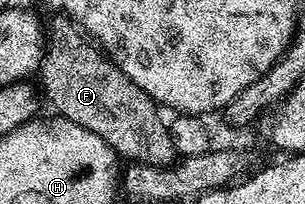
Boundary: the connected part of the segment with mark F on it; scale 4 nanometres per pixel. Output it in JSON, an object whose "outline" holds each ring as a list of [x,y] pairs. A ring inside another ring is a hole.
{"outline":[[[61,17],[48,23],[46,54],[42,57],[40,91],[46,99],[59,111],[61,118],[67,123],[80,125],[86,131],[96,133],[108,141],[108,145],[123,160],[130,163],[147,163],[153,167],[169,167],[175,162],[176,152],[172,145],[170,128],[158,116],[159,108],[144,89],[136,84],[117,67],[87,36],[81,27],[69,17]]]}

